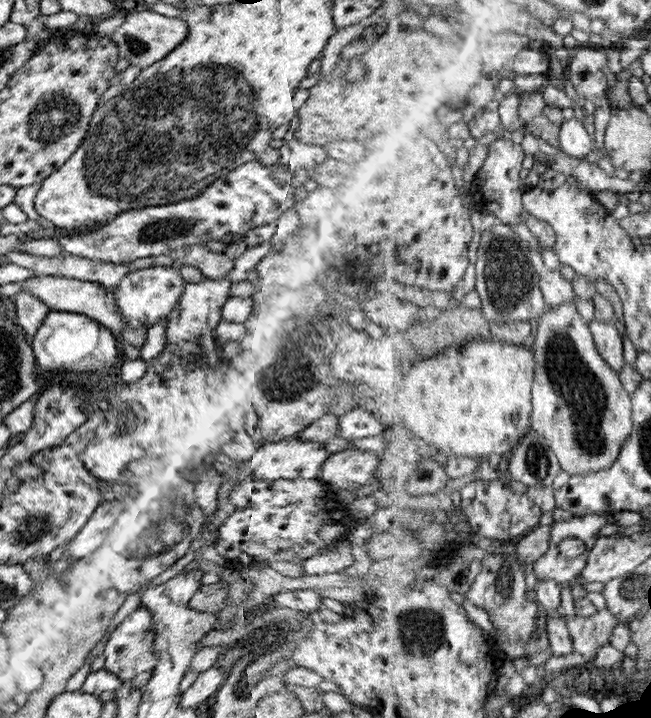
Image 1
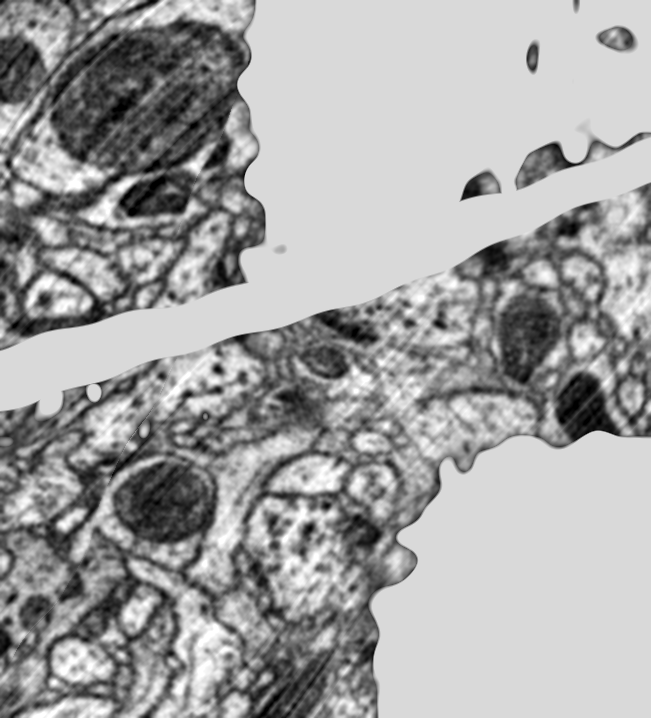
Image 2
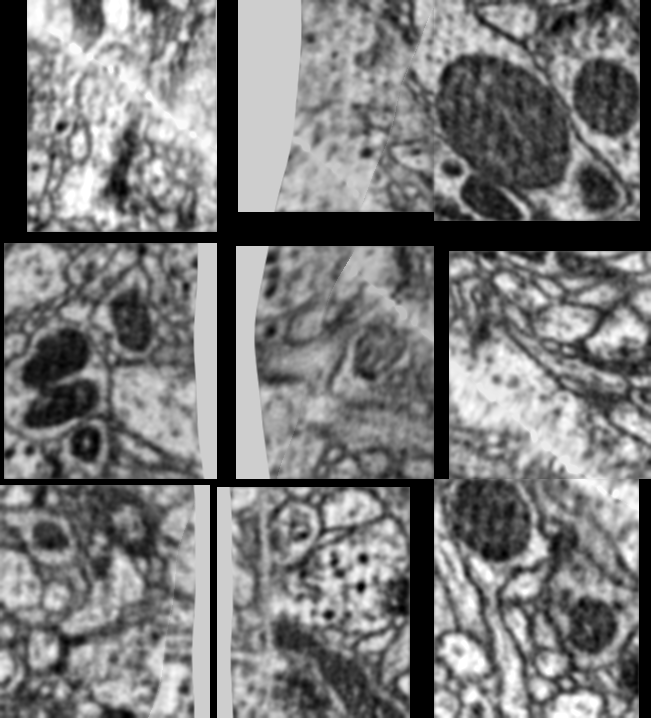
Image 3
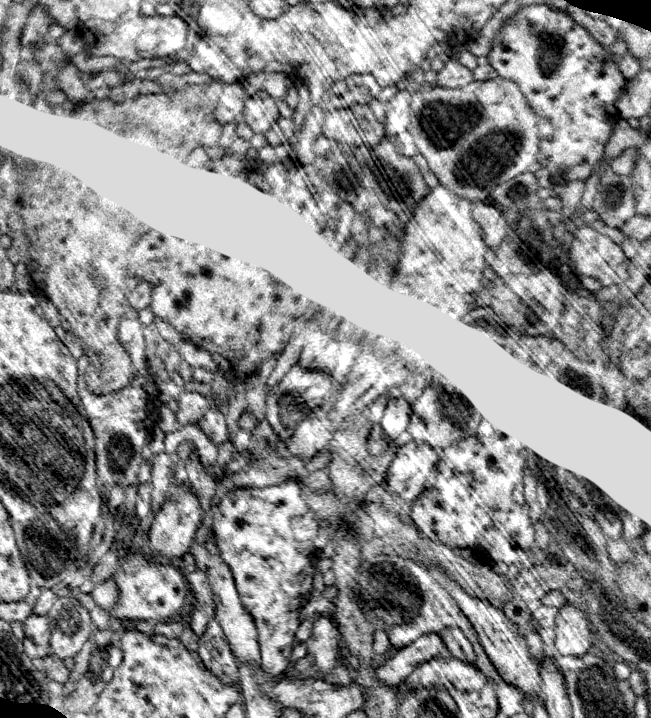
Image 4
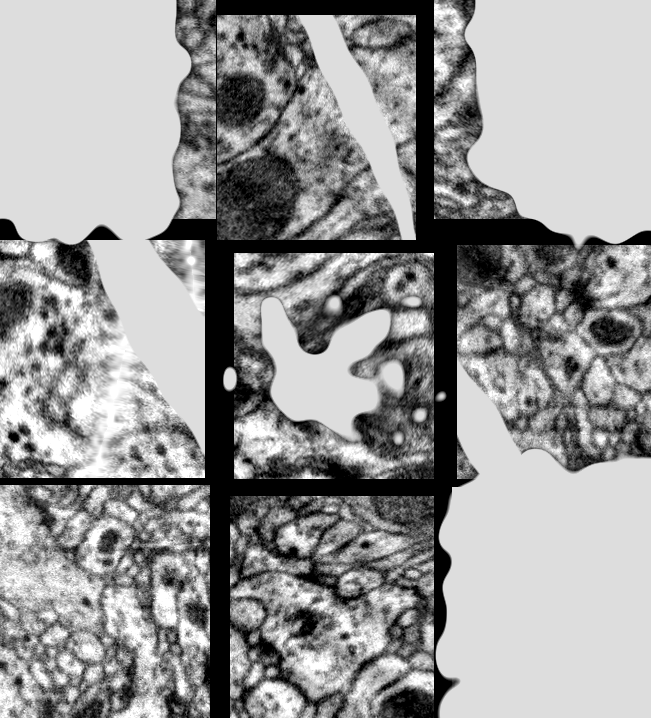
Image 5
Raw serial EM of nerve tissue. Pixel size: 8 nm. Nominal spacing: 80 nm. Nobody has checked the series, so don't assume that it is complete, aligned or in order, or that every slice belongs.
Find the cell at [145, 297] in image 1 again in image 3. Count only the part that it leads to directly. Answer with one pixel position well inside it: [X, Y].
[527, 297]

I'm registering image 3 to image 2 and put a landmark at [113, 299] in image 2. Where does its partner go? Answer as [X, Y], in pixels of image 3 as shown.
[557, 342]

